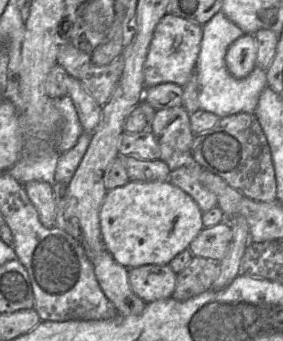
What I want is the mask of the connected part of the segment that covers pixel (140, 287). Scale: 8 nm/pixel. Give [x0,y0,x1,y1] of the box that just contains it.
[128,264,177,303]

